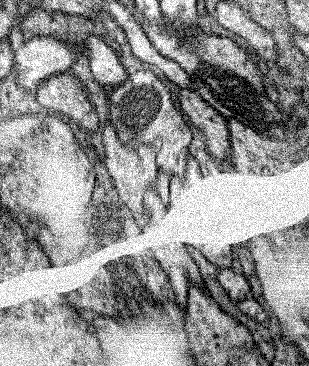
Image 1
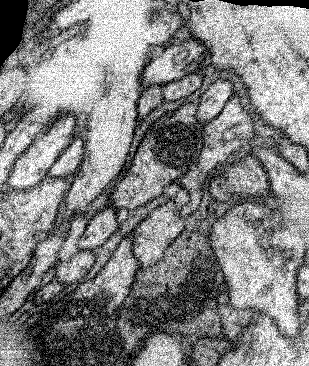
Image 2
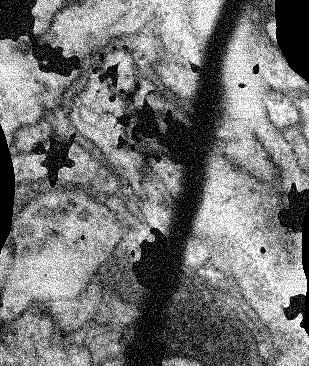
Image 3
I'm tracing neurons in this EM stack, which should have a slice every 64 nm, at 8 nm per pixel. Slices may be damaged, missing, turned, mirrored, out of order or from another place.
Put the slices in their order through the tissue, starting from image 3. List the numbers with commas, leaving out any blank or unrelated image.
3, 2, 1

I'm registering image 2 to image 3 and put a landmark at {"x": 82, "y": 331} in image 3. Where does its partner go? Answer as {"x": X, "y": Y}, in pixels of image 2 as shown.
{"x": 228, "y": 348}

